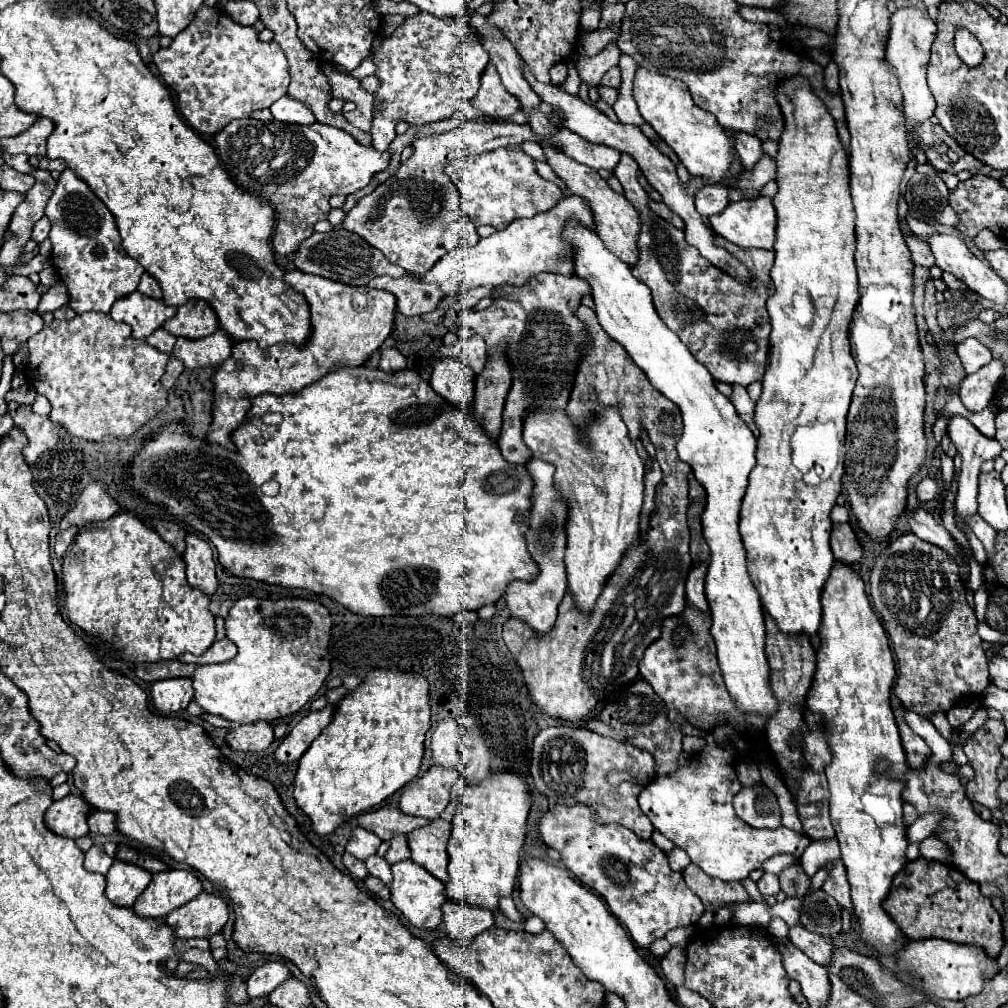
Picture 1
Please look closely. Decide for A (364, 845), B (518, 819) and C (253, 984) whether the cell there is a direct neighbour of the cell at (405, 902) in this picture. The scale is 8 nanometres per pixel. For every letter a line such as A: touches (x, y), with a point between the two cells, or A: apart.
A: apart
B: touches (445, 891)
C: apart

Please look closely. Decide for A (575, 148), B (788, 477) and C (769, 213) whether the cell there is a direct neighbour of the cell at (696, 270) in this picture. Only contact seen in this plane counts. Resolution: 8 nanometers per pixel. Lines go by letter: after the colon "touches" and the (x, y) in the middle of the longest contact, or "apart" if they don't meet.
A: touches (618, 162)
B: touches (768, 314)
C: touches (742, 247)

